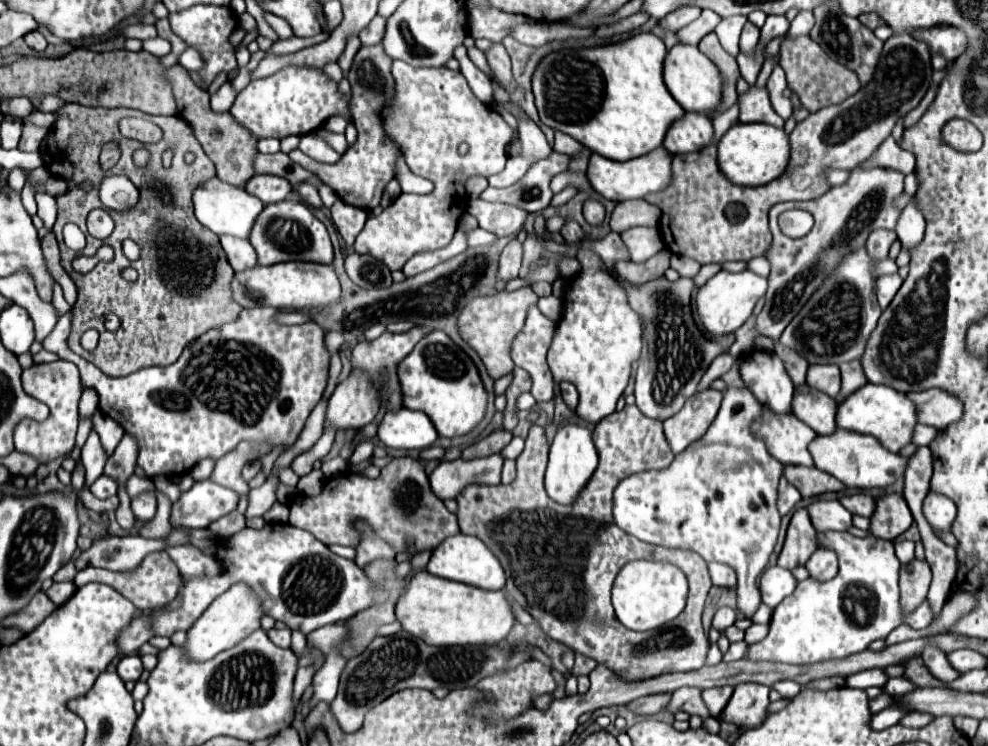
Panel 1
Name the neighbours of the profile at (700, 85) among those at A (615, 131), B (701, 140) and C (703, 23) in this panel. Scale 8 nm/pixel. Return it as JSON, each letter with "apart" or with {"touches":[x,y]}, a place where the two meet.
{"A":{"touches":[666,85]},"B":{"touches":[699,113]},"C":{"touches":[688,44]}}

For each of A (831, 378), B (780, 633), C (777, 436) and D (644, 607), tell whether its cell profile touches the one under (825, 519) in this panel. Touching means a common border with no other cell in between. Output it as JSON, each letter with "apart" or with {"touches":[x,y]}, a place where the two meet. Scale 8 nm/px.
{"A":"apart","B":{"touches":[834,530]},"C":"apart","D":"apart"}

